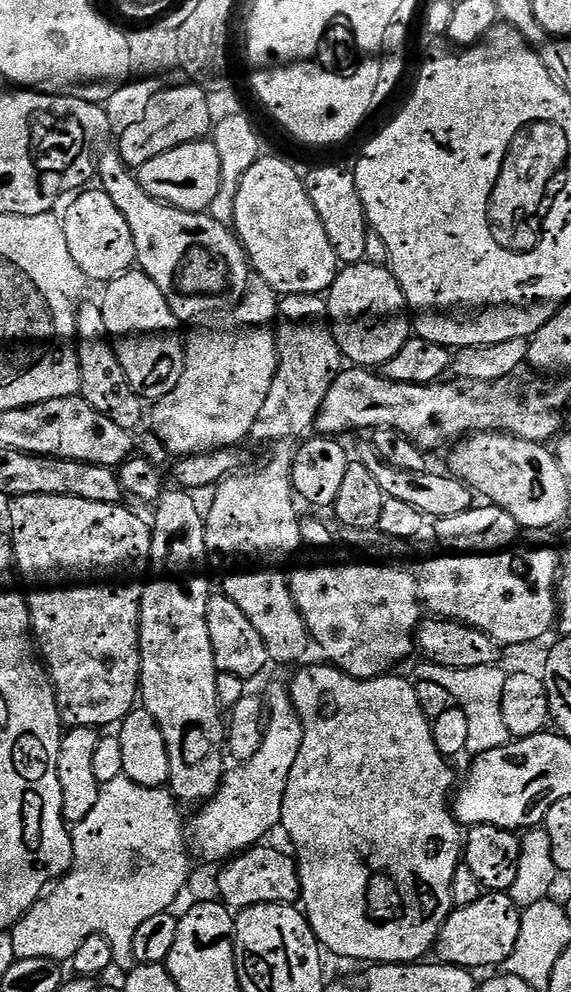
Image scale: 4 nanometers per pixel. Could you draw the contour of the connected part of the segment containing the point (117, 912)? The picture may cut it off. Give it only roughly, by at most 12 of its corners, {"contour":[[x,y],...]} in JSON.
{"contour":[[106,782],[72,867],[10,930],[12,956],[71,961],[134,934],[192,876],[167,787]]}

